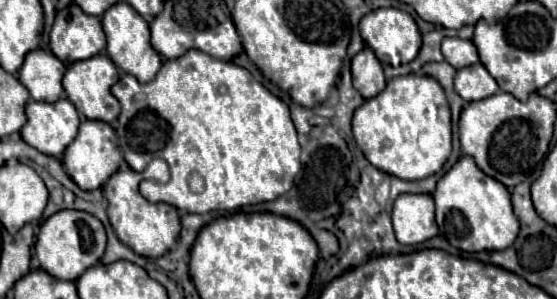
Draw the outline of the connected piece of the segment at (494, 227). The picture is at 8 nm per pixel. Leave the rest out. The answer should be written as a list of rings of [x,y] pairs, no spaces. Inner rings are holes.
[[[461,156],[455,166],[437,182],[433,192],[437,206],[437,224],[451,246],[465,252],[505,250],[519,232],[519,220],[511,206],[509,190],[481,172],[471,156]]]

